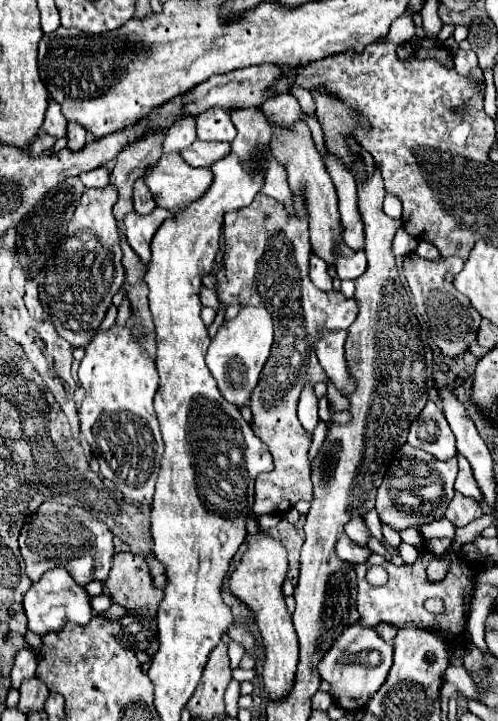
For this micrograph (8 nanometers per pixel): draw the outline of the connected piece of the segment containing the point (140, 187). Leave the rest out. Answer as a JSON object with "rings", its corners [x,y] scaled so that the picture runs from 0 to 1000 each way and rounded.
{"rings":[[[281,245],[281,248],[269,254],[269,293],[293,298],[293,295],[301,295],[309,287],[313,287],[313,282],[309,282],[309,276],[305,276],[305,268],[301,268],[301,262],[293,259],[289,245]]]}

